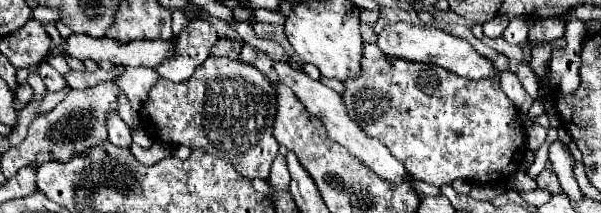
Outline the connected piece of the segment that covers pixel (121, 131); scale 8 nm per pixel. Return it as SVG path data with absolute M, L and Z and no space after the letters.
M110 111L110 115L108 115L108 141L118 145L118 147L130 149L130 145L132 145L130 133L132 133L130 127L122 121L118 111Z

